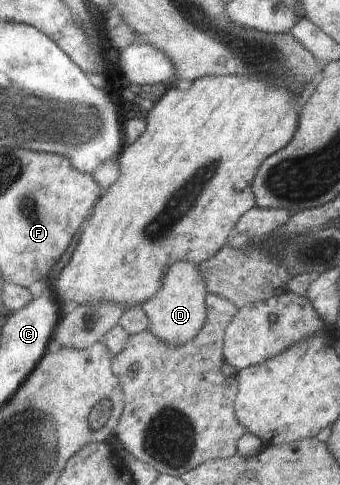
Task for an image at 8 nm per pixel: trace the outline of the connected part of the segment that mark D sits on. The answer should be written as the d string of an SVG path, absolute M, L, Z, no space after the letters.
M175 261L165 273L161 288L141 304L149 319L148 328L159 340L170 345L180 345L191 340L203 326L206 313L206 282L193 261Z

